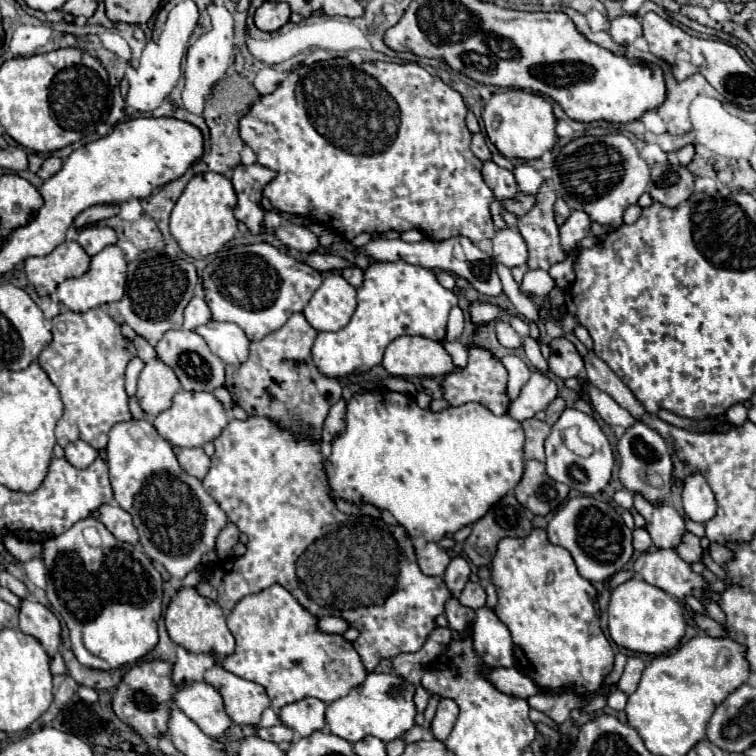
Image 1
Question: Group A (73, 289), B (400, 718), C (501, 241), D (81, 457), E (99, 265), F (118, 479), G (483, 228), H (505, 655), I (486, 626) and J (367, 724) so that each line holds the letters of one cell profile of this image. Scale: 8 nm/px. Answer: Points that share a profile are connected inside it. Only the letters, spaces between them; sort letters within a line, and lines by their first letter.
A E
B J
C
D
F
G
H I

